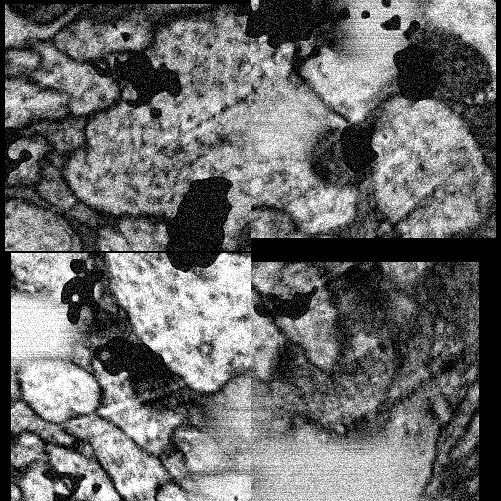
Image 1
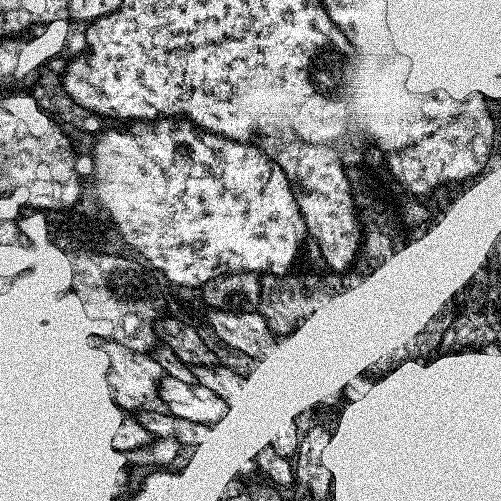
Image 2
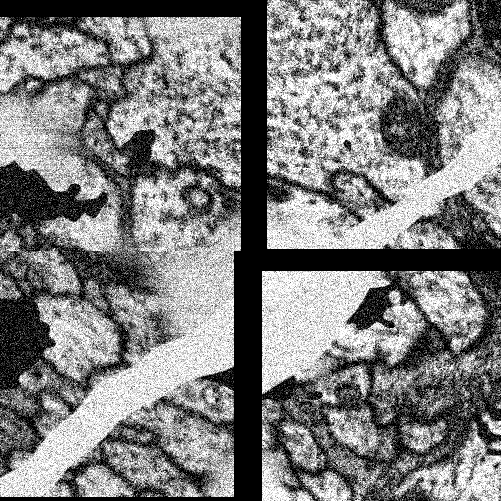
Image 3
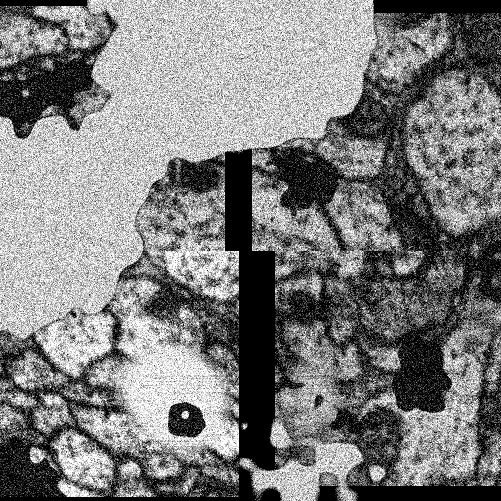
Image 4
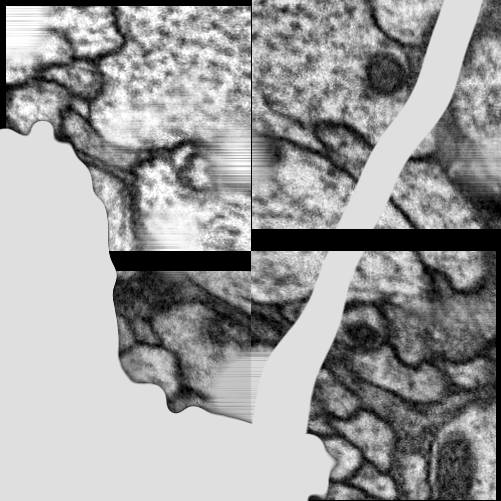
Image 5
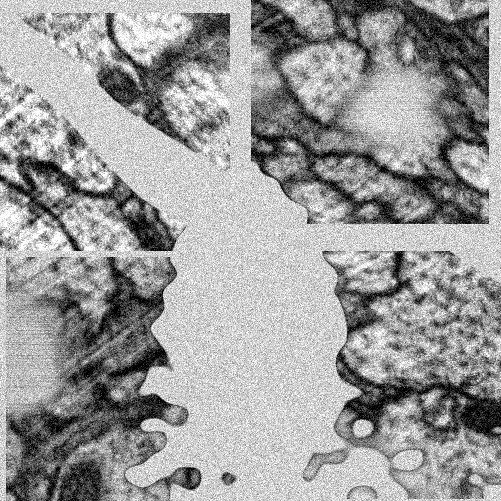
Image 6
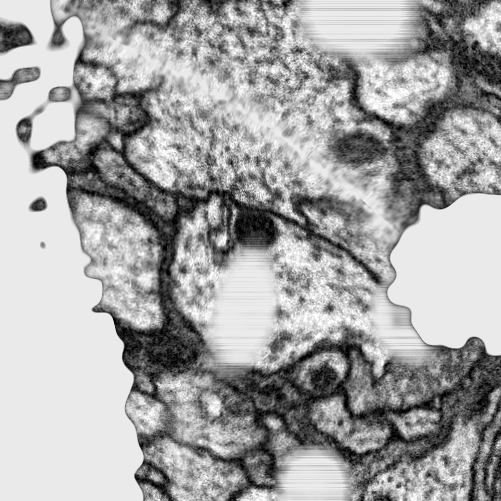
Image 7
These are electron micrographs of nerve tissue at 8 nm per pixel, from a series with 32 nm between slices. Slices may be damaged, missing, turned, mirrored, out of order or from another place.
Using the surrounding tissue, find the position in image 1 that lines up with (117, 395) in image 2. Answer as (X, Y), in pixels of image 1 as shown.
(125, 489)

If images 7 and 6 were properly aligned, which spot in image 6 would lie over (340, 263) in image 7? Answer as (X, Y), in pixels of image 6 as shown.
(51, 232)

